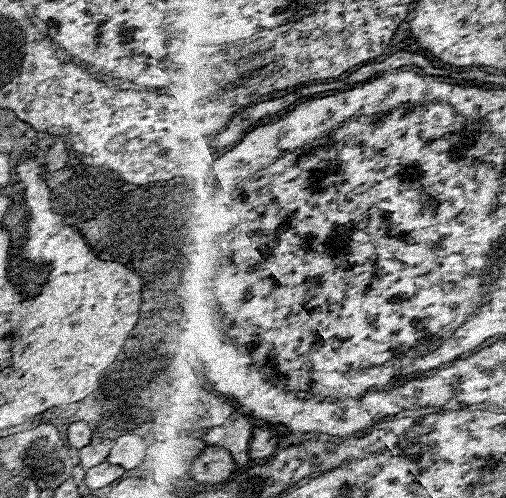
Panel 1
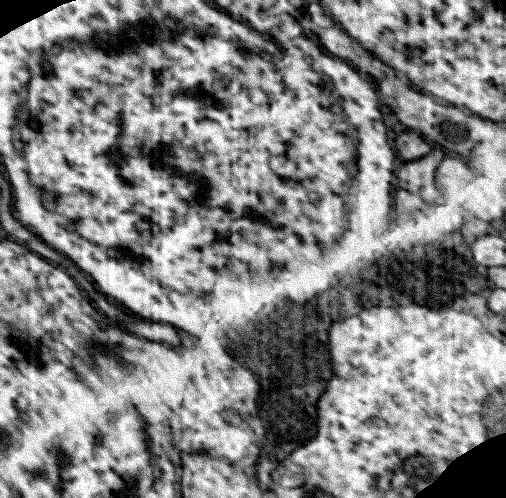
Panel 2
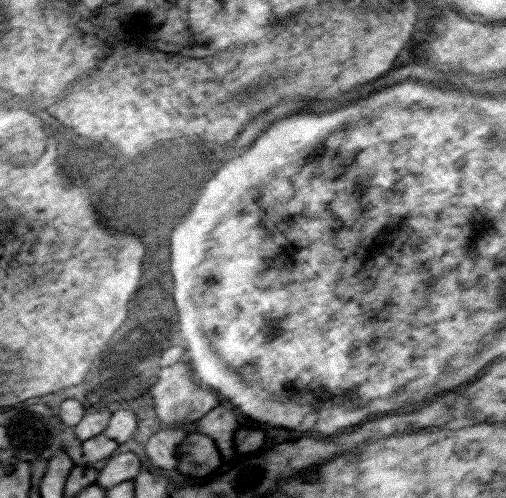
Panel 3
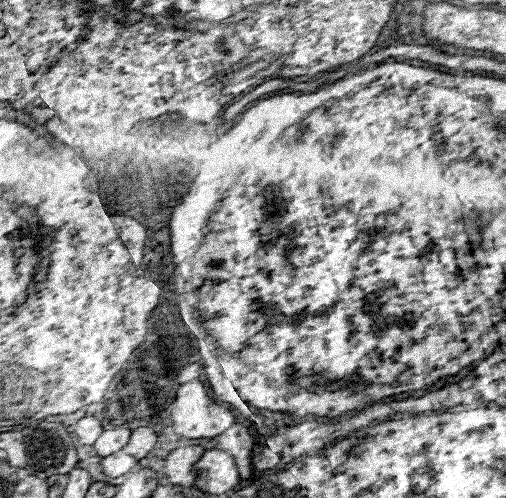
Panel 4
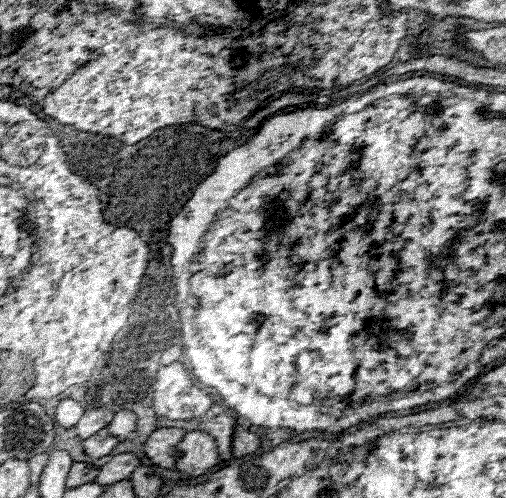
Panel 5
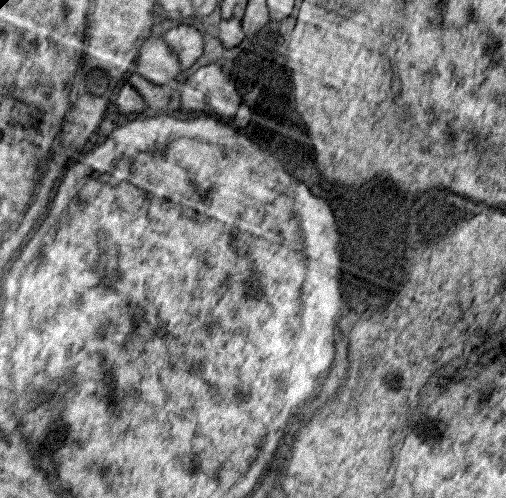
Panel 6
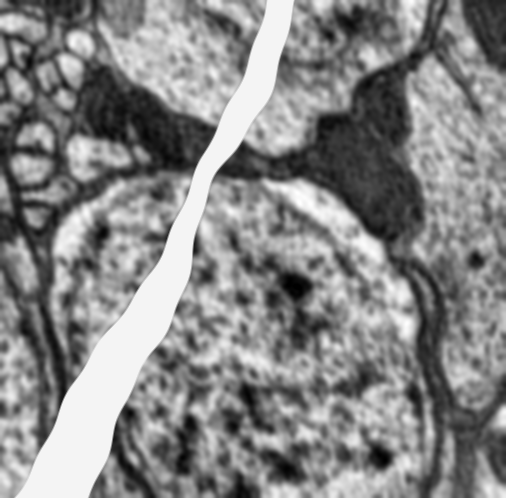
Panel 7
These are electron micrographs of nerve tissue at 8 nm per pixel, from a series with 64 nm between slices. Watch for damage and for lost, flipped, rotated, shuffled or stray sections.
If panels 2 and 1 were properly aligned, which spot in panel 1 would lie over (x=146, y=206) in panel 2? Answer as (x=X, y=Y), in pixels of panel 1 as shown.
(x=349, y=181)

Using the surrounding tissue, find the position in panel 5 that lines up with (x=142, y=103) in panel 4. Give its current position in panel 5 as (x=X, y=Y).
(x=161, y=119)

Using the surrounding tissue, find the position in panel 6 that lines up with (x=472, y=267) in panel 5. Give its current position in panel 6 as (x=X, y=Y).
(x=80, y=384)

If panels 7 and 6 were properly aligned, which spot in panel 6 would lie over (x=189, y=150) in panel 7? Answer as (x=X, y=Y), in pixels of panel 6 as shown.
(x=279, y=141)

